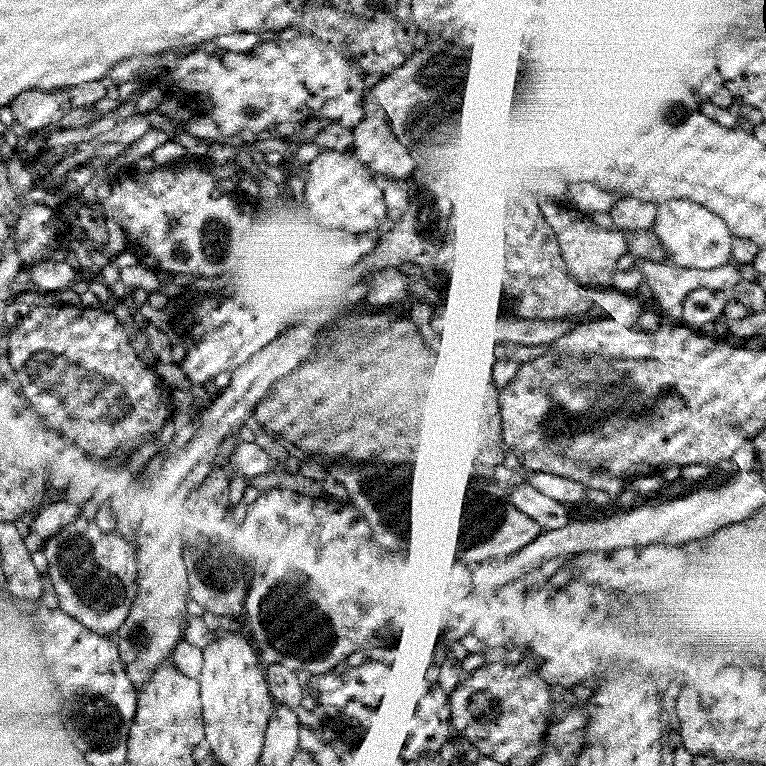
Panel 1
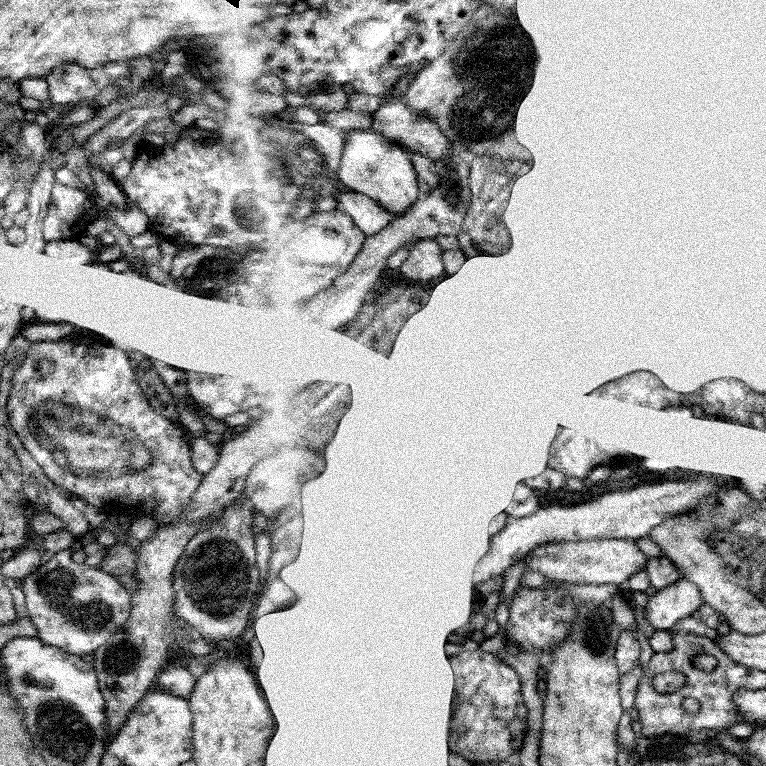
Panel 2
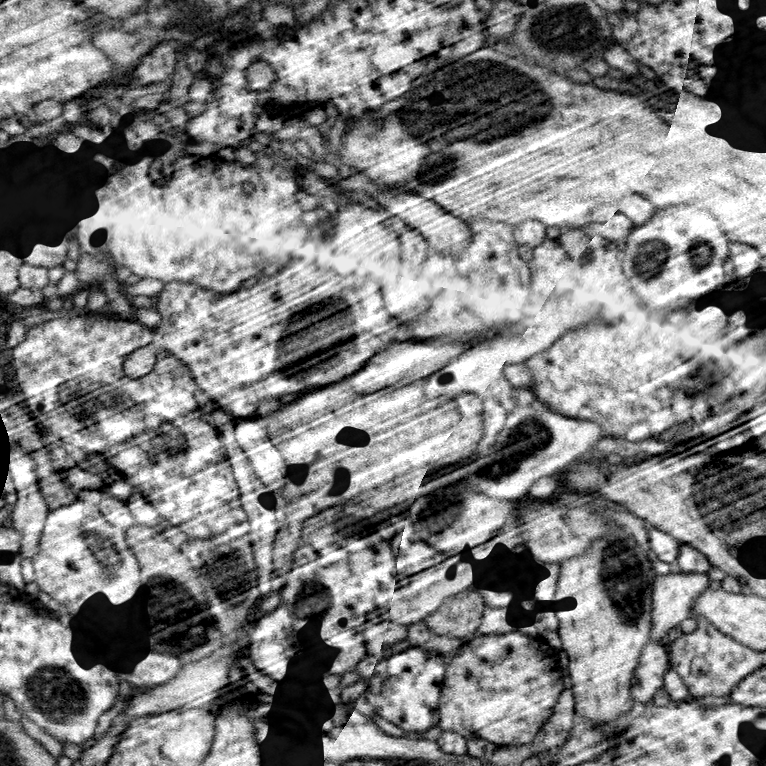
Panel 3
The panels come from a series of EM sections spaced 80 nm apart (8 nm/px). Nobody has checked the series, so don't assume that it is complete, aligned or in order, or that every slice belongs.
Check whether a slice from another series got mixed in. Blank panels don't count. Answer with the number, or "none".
none

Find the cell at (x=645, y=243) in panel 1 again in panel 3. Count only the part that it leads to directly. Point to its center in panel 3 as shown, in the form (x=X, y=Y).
(x=576, y=244)

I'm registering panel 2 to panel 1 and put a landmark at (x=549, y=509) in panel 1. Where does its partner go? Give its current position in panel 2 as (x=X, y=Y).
(x=521, y=498)

